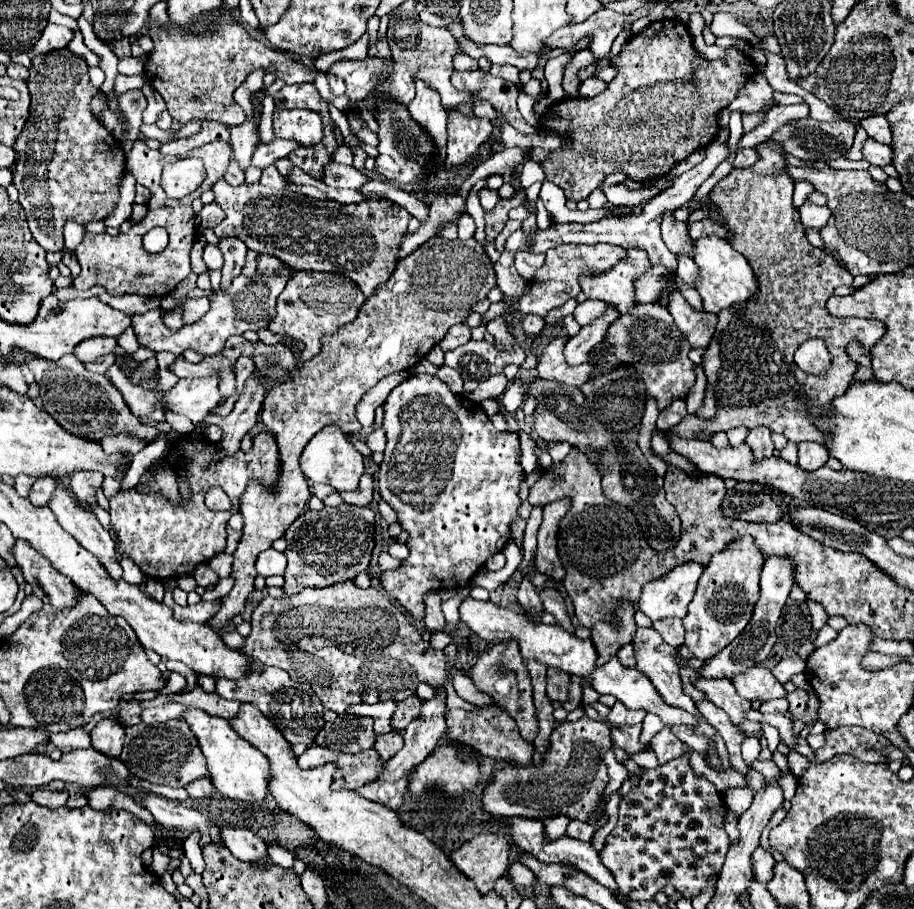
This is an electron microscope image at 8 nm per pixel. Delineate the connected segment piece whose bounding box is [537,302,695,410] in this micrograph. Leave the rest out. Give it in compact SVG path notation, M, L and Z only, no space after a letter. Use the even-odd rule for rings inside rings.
M637 304L631 308L631 312L619 316L607 330L605 346L599 348L597 358L599 360L587 360L579 366L569 366L563 356L563 348L567 344L569 336L559 334L555 336L541 352L539 356L539 378L557 380L567 386L583 386L587 380L595 376L605 376L617 366L631 366L637 370L639 378L645 384L645 394L655 398L657 408L663 410L671 400L685 400L691 388L695 386L695 364L689 360L689 340L687 336L675 326L669 310L665 304ZM669 400L669 402L667 402Z

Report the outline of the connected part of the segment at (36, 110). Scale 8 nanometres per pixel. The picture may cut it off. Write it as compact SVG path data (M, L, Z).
M67 48L35 56L29 68L31 108L27 124L13 144L17 158L11 172L29 230L47 252L63 250L65 222L103 220L117 204L119 182L125 174L123 144L103 128L89 108L99 88L91 84L87 70L87 62Z

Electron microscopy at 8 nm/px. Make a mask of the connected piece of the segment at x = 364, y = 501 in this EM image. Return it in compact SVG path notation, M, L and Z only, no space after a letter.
M369 474L361 476L361 484L355 492L341 492L341 498L347 504L355 504L355 506L369 506L369 502L373 500L373 478Z

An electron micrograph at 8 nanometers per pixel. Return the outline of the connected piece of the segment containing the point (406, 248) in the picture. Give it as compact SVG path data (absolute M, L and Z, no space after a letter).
M455 194L455 196L437 196L433 200L433 204L429 206L429 218L425 222L421 222L419 230L405 232L397 258L409 256L415 248L425 244L433 236L437 236L447 224L455 224L457 218L467 212L465 202L467 202L467 198L463 198L459 194Z

